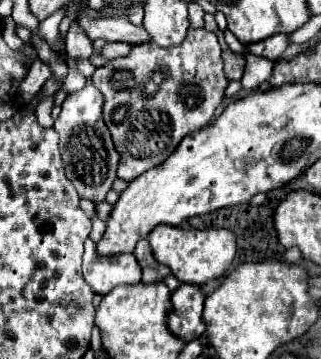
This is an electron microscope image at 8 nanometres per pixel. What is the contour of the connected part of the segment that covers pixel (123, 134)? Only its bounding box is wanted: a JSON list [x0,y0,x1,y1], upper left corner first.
[92,28,228,182]

